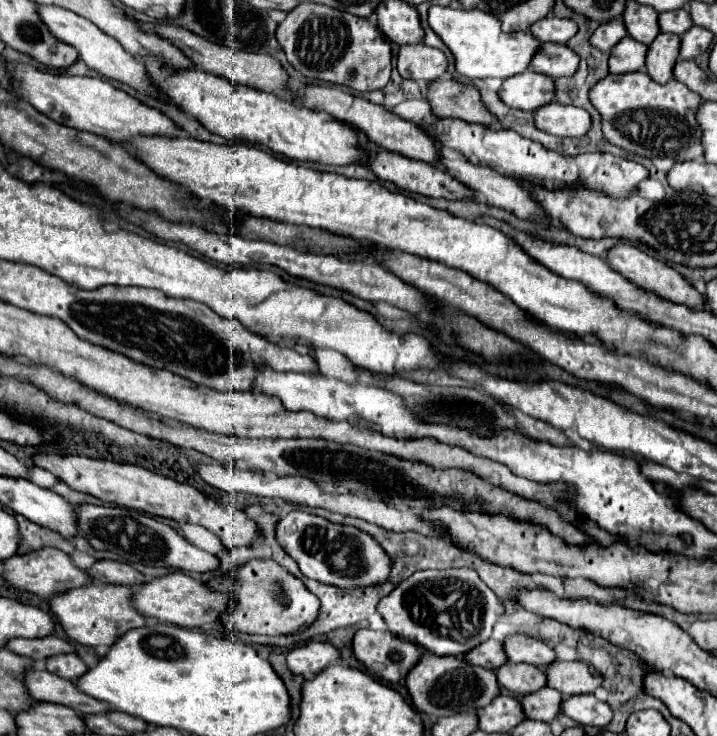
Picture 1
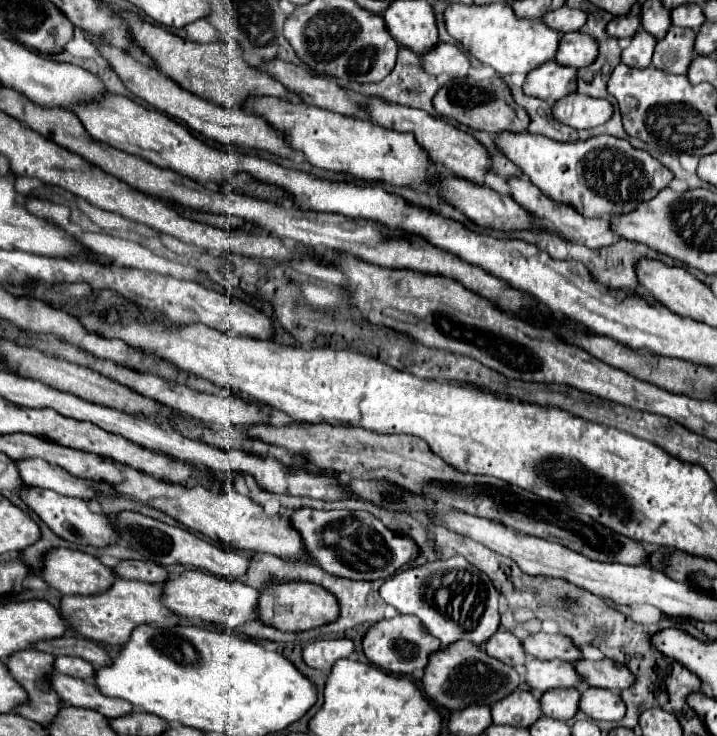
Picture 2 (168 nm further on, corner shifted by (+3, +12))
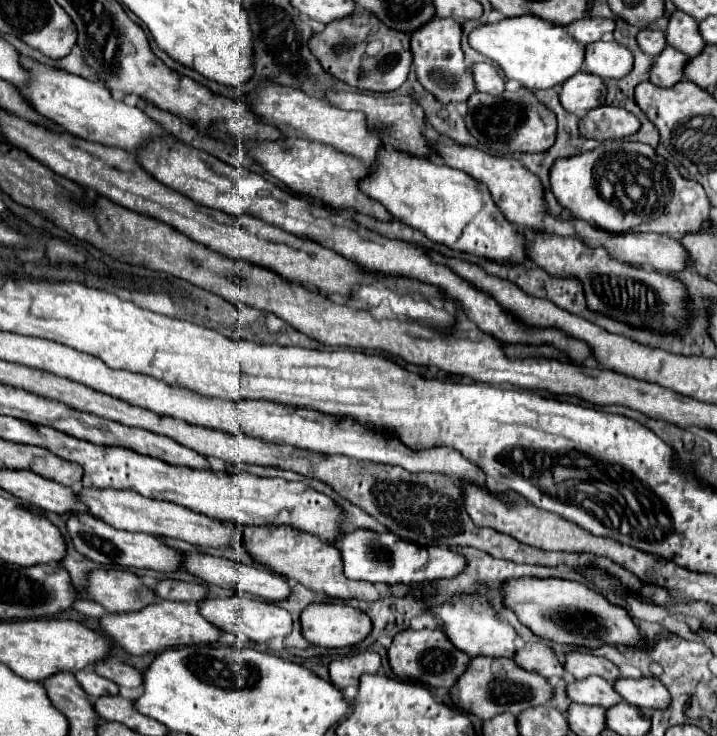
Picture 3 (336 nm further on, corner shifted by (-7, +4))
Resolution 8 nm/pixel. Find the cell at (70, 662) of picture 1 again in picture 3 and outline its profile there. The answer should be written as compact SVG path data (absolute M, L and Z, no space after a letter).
M83 670L83 672L77 672L75 674L77 682L83 686L83 690L87 694L91 694L91 698L99 698L99 696L115 696L119 694L119 686L103 676L99 676L97 672L93 670Z

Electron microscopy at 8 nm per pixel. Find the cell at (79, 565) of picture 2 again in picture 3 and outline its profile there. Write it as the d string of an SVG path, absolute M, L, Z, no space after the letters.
M115 568L93 570L89 574L89 594L111 614L143 610L159 600L137 574Z

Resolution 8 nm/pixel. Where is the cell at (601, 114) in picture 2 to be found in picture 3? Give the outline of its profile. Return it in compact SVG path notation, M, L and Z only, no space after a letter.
M599 106L581 118L581 132L595 140L621 140L635 134L641 122L635 114L617 106Z

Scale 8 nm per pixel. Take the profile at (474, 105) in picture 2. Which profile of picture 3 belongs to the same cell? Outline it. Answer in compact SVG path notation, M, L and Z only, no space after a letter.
M523 88L521 92L503 92L499 96L487 96L483 92L475 92L467 104L469 104L469 114L465 118L467 130L479 142L479 146L489 154L495 156L513 156L521 152L535 154L535 152L545 152L555 144L557 118L527 88Z

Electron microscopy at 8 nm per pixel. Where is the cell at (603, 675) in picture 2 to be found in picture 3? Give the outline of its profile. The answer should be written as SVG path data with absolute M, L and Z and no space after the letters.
M623 678L615 682L615 690L623 696L625 702L637 706L637 708L649 708L649 710L667 710L671 704L669 690L655 678Z

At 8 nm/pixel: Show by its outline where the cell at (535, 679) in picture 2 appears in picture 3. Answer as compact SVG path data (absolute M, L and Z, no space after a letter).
M589 676L587 680L569 682L567 694L569 694L569 698L573 702L589 704L589 706L611 708L611 706L623 702L623 698L615 692L613 684L603 680L603 678L599 678L599 676Z

